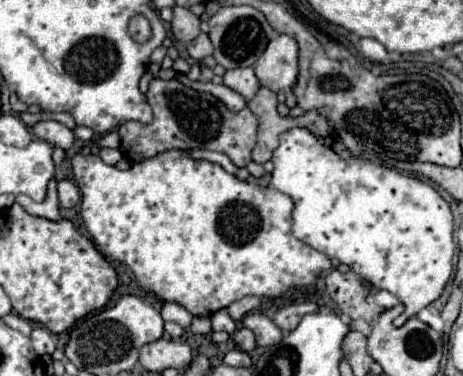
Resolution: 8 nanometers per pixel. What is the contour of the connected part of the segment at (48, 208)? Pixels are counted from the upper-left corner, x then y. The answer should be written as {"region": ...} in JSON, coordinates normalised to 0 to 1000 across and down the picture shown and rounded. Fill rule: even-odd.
{"region":[[[114,473],[114,484],[106,484],[106,505],[97,521],[97,537],[71,537],[71,527],[41,516],[37,537],[71,574],[89,574],[102,585],[127,585],[127,532],[123,532],[123,479]]]}

